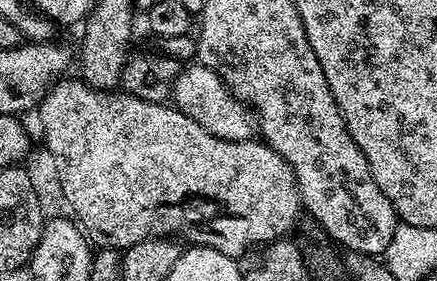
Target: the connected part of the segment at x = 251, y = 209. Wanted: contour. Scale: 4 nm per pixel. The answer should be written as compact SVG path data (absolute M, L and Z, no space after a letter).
M62 79L53 86L49 95L42 97L36 105L38 111L38 121L42 124L42 133L46 136L44 147L54 159L59 172L60 187L63 188L63 199L68 206L69 212L75 213L77 224L81 226L87 234L93 235L93 244L104 249L117 249L125 251L131 249L136 243L144 243L153 237L173 238L174 233L186 233L186 237L191 246L207 245L224 255L238 259L241 253L250 244L261 246L263 243L276 241L287 236L286 233L298 221L298 212L303 212L304 206L301 197L298 196L298 184L291 171L289 163L276 151L272 151L261 140L251 139L249 141L232 142L228 139L218 138L215 134L210 134L199 123L193 122L186 114L182 114L175 107L166 103L156 101L145 101L139 97L133 97L131 93L125 91L103 91L92 89L85 81L75 79L66 81Z

